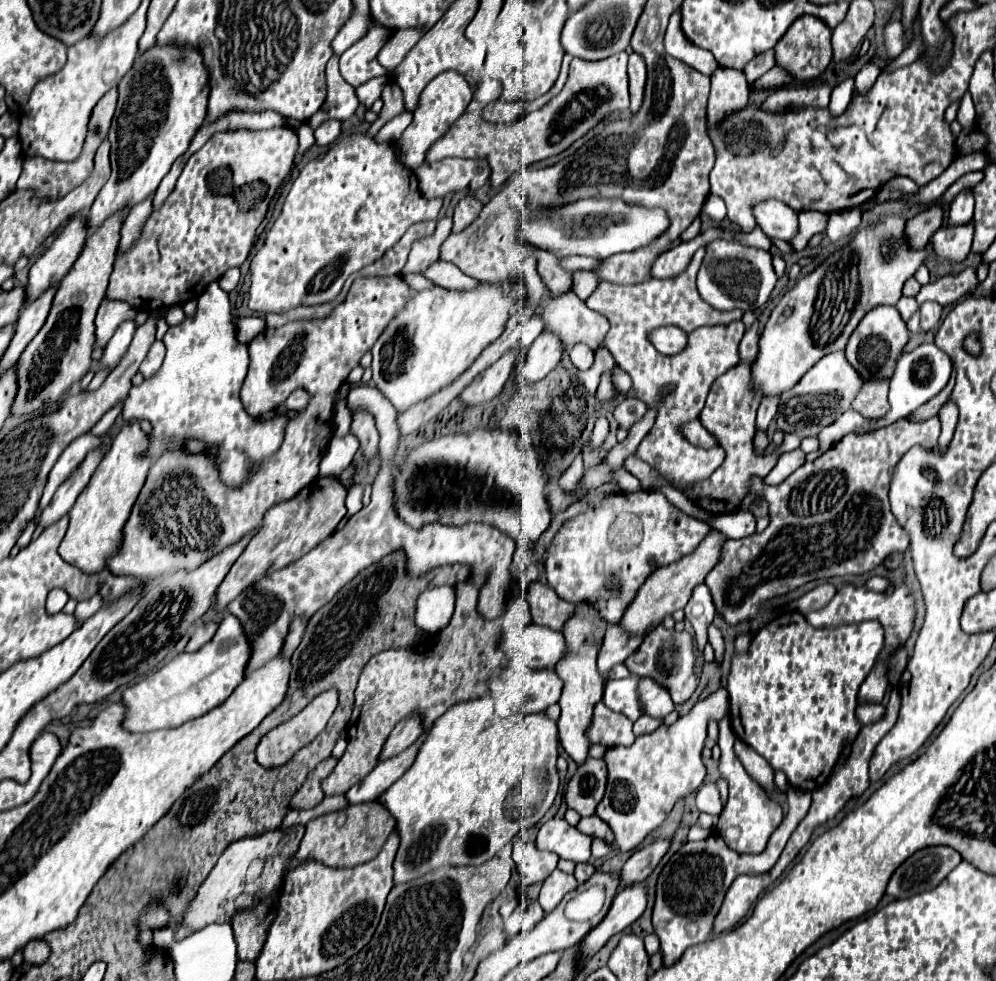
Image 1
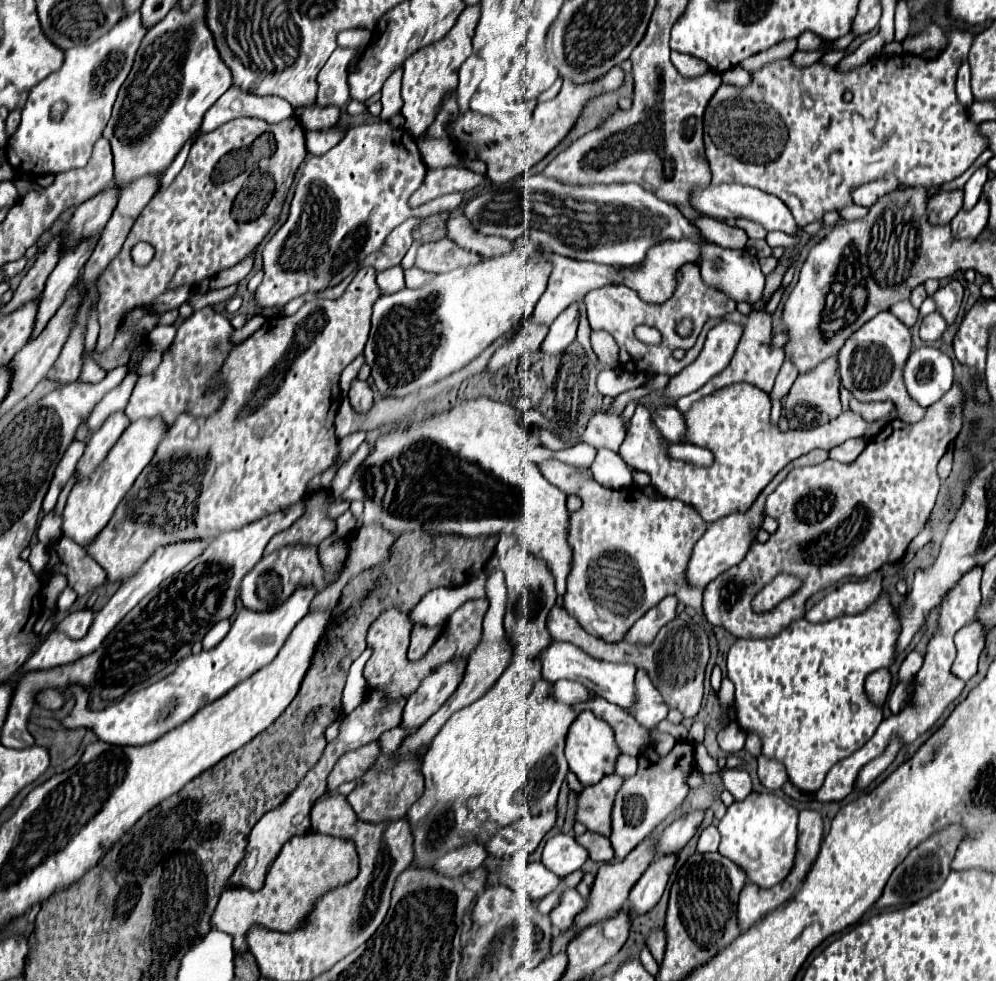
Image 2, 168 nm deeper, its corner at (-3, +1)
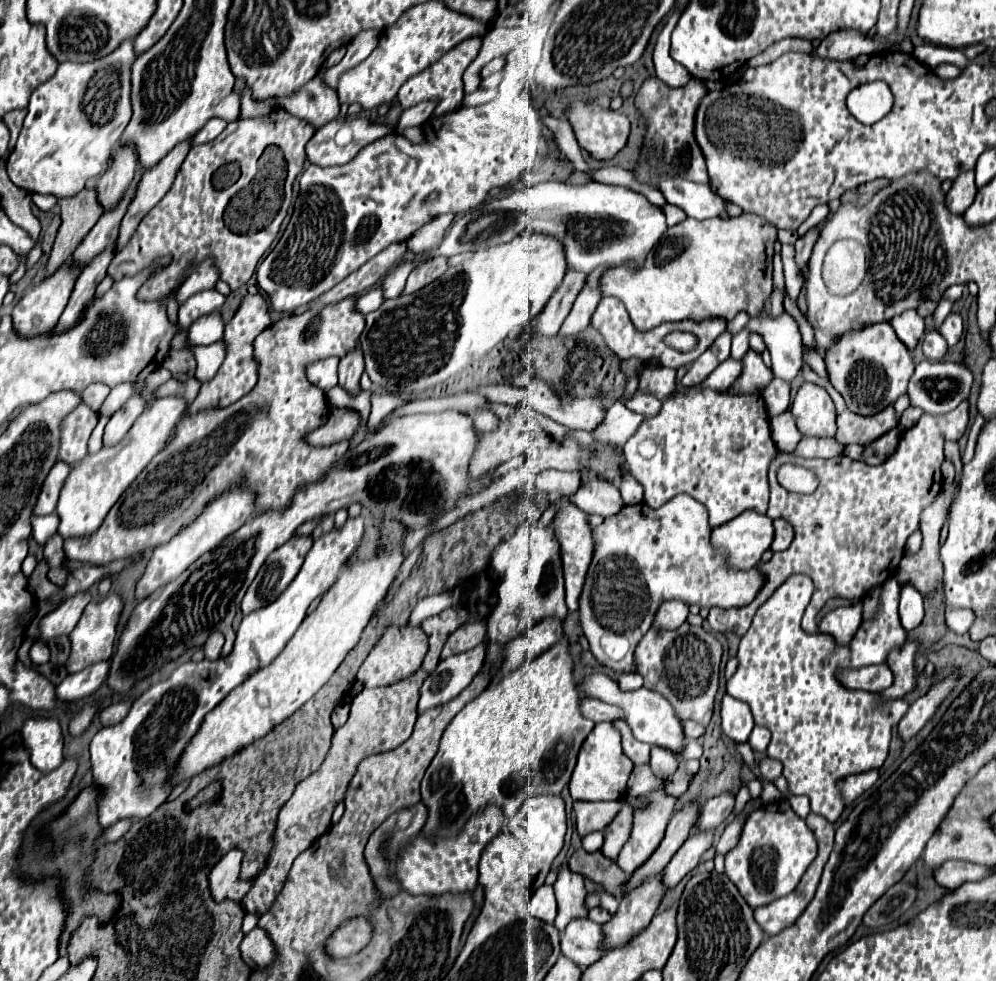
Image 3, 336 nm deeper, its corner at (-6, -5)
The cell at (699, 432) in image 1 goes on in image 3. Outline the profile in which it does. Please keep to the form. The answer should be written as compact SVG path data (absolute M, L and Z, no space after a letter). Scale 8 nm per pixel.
M636 390L630 398L622 396L622 402L626 404L626 408L630 408L630 410L634 410L634 412L646 416L646 418L656 416L660 406L662 406L662 402L658 398L654 398L654 394L644 392L644 390Z

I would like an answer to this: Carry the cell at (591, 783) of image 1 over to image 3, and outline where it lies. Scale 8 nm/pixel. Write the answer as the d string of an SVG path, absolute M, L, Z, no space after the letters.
M622 800L622 810L620 814L612 820L612 824L604 830L606 838L604 838L604 846L602 846L602 854L610 860L616 860L622 846L628 842L630 838L630 828L632 828L632 810L626 804L626 800Z

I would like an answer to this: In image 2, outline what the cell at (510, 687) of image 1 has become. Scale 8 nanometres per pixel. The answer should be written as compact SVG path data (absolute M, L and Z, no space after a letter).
M557 680L551 684L551 698L563 704L577 704L589 698L589 690L573 680Z

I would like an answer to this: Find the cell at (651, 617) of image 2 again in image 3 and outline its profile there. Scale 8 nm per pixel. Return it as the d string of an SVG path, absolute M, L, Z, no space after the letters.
M668 600L660 606L656 620L654 620L654 628L664 628L664 630L676 630L678 626L682 626L688 618L688 604L680 602L680 600Z

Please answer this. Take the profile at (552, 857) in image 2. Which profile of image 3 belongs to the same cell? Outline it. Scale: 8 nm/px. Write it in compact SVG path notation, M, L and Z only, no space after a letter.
M564 864L560 868L558 880L554 884L556 900L558 900L558 918L554 920L554 926L562 932L568 922L576 918L586 918L588 908L586 908L586 888L584 888L584 878L580 874L574 874L568 870Z

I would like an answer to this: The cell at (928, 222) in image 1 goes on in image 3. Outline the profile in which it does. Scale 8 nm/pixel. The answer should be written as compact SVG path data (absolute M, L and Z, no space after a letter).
M974 170L960 174L954 180L950 192L946 194L946 204L948 204L950 212L964 214L964 210L974 202L976 192L978 192L978 188L976 188L976 182L974 182Z

